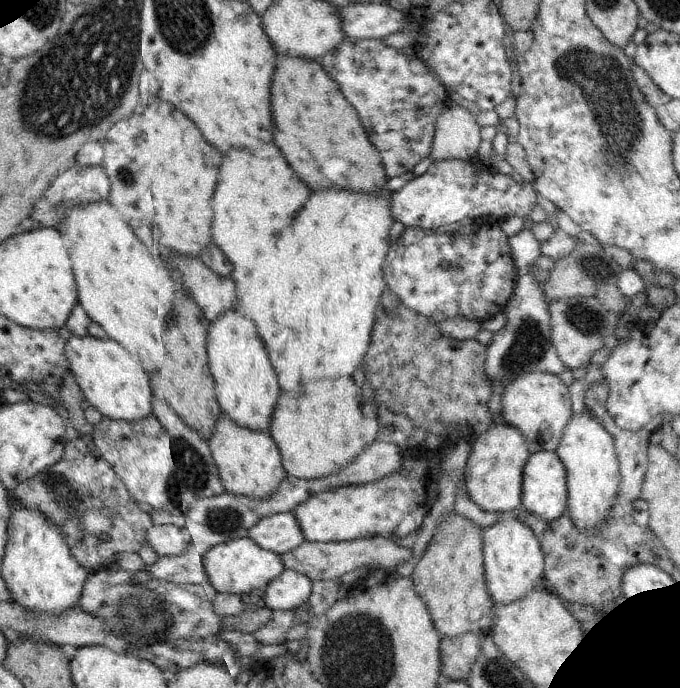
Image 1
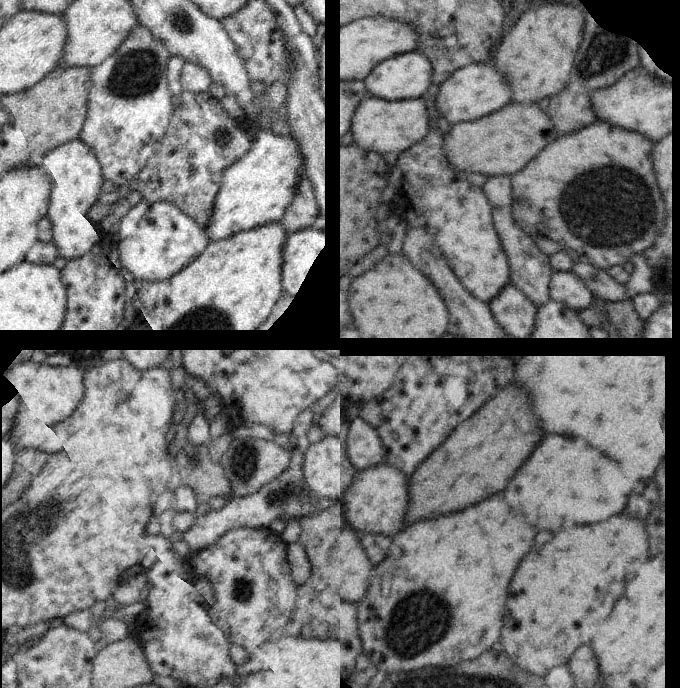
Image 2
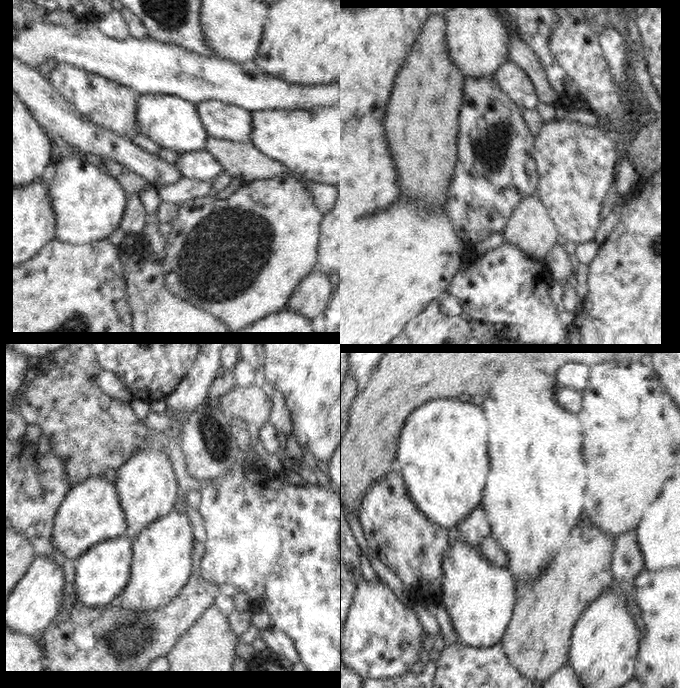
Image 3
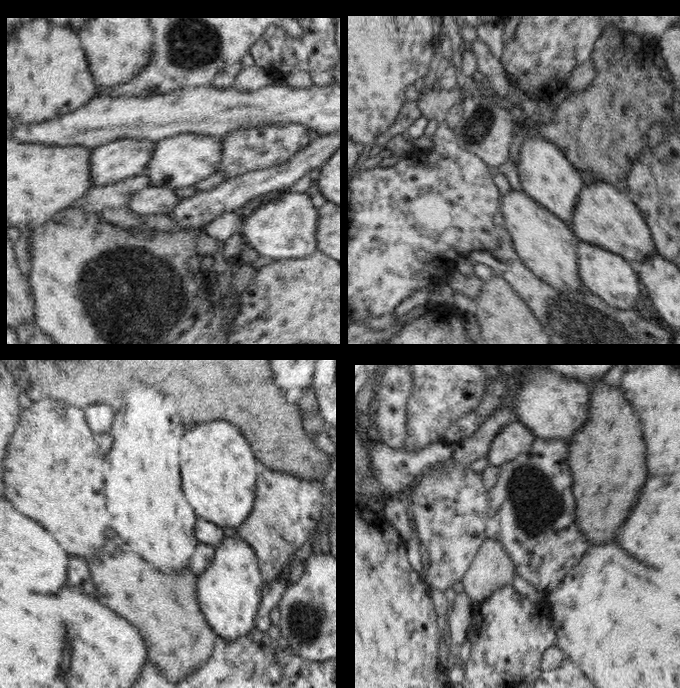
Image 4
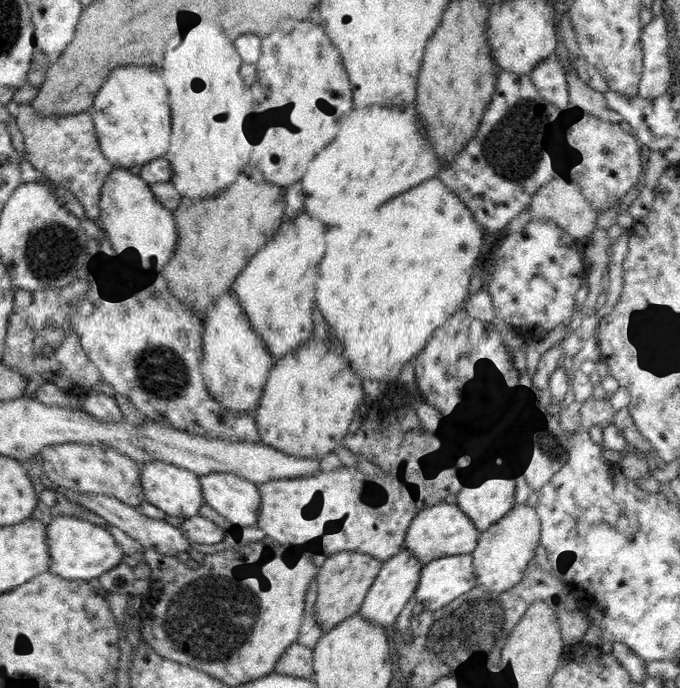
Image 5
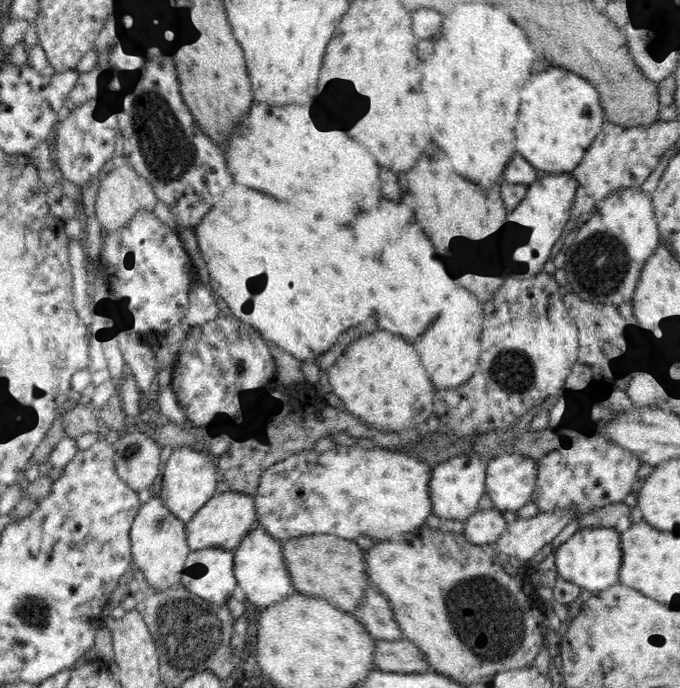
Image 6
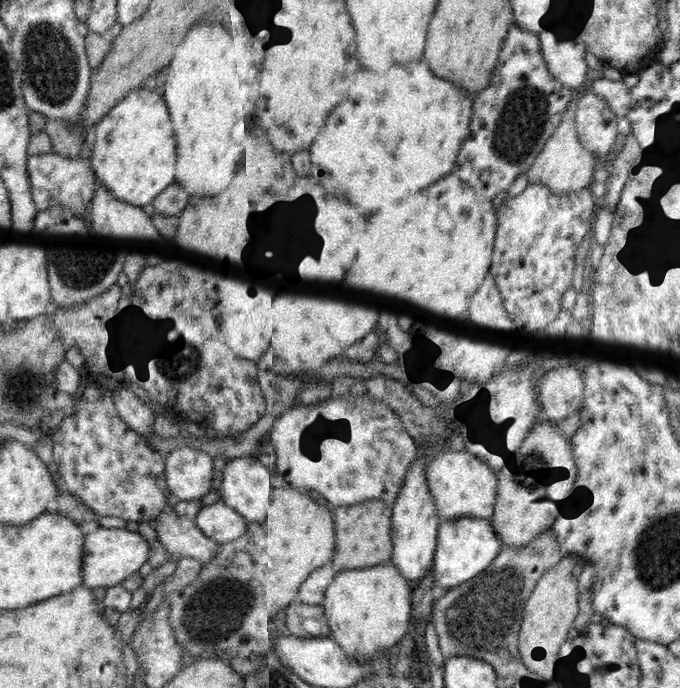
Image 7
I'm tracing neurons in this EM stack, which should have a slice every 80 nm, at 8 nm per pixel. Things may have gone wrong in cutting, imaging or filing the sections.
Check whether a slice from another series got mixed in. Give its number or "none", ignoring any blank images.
none

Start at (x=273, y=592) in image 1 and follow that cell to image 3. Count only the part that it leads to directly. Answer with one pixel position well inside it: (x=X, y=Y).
(x=202, y=165)

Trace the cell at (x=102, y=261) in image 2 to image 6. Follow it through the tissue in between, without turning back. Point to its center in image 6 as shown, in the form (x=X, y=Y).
(x=621, y=158)

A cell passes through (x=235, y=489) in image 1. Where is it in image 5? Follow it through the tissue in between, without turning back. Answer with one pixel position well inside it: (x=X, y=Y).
(x=236, y=360)

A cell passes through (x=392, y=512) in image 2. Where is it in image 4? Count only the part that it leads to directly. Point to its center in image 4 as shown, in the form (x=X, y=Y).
(x=552, y=403)

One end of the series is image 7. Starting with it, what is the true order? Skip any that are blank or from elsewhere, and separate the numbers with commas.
7, 6, 5, 4, 3, 2, 1

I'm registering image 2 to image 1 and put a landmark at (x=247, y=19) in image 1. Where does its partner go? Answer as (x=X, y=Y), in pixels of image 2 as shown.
(x=403, y=549)

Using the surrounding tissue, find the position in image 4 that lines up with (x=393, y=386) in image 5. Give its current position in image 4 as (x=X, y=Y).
(x=622, y=35)

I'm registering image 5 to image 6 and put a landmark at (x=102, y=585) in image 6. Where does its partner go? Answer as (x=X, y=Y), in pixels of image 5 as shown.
(x=577, y=568)

